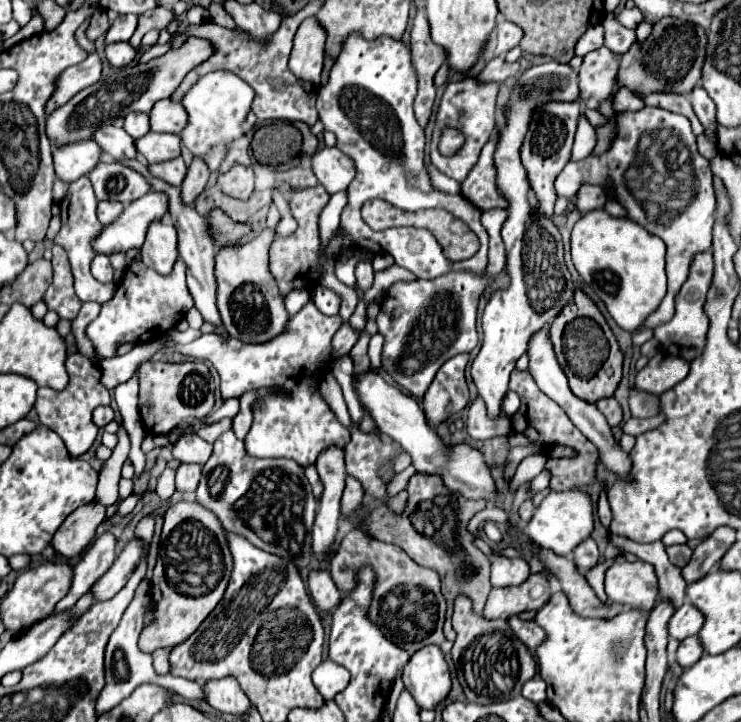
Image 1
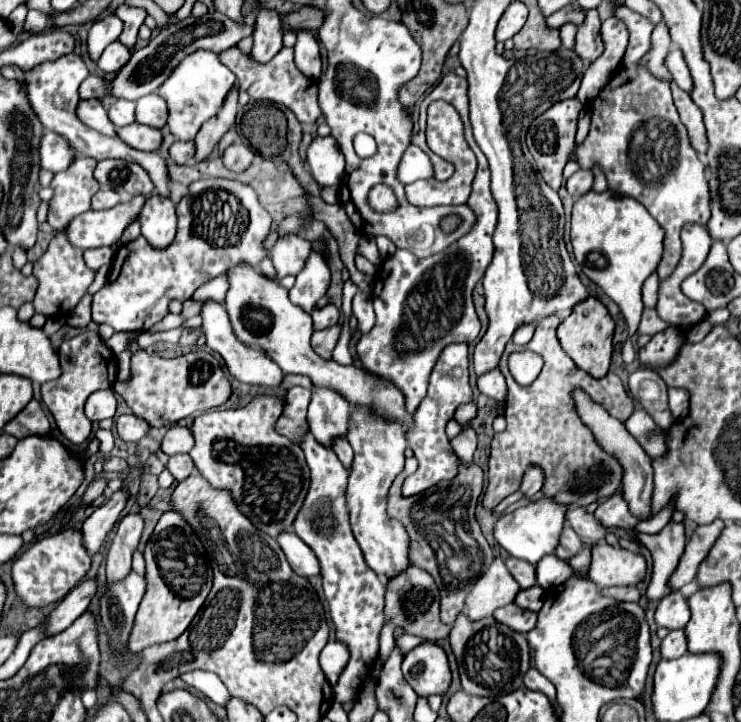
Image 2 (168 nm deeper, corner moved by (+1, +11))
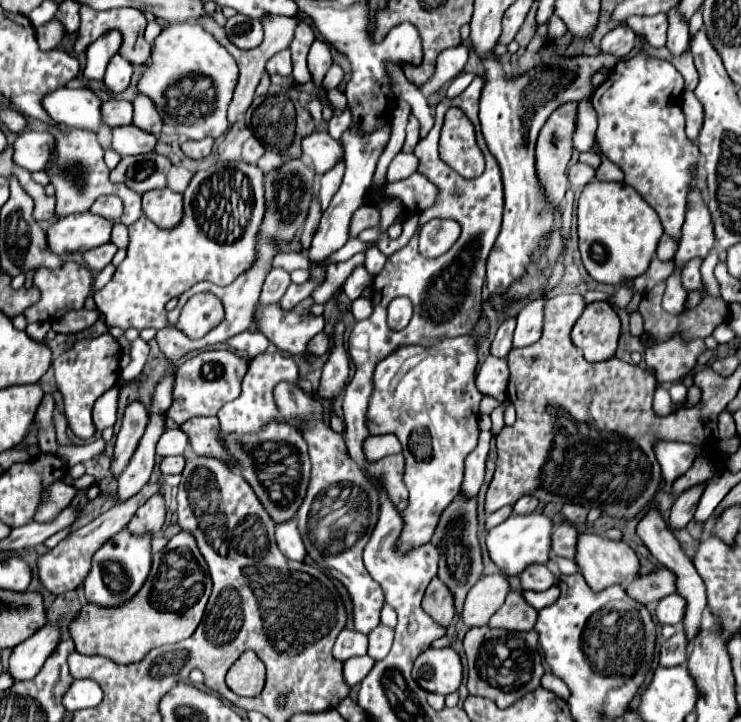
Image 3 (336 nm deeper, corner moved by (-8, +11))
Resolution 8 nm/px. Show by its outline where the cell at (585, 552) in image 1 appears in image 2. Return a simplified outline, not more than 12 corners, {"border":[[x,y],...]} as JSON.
{"border":[[569,525],[561,531],[555,555],[569,559],[581,549],[577,533]]}

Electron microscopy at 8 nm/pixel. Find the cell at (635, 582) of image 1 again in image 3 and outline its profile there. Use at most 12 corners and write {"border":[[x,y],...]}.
{"border":[[578,537],[576,563],[594,591],[640,575],[624,541]]}

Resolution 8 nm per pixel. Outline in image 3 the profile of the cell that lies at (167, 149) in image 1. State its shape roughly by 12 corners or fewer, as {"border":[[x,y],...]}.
{"border":[[136,125],[112,129],[112,149],[120,155],[150,153],[156,135]]}

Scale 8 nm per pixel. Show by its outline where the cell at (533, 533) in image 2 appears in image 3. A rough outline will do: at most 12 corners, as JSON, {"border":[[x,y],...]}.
{"border":[[512,513],[486,535],[504,575],[546,563],[552,519]]}

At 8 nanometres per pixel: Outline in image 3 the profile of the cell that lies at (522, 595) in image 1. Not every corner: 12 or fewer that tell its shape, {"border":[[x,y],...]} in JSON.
{"border":[[504,573],[484,575],[466,595],[462,621],[488,625],[512,591]]}

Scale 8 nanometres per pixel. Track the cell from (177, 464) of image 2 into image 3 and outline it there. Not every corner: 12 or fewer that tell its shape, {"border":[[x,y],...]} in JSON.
{"border":[[184,455],[166,457],[160,469],[164,475],[178,475],[186,465]]}

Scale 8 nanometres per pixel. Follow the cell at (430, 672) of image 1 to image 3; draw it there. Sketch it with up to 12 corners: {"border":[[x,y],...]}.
{"border":[[428,647],[412,677],[428,693],[458,691],[460,655]]}

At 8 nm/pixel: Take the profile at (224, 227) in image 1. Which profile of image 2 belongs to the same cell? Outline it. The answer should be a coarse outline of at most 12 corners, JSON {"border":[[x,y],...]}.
{"border":[[199,179],[173,243],[119,247],[95,323],[147,331],[233,265],[297,275],[311,243],[279,237],[247,183]]}

